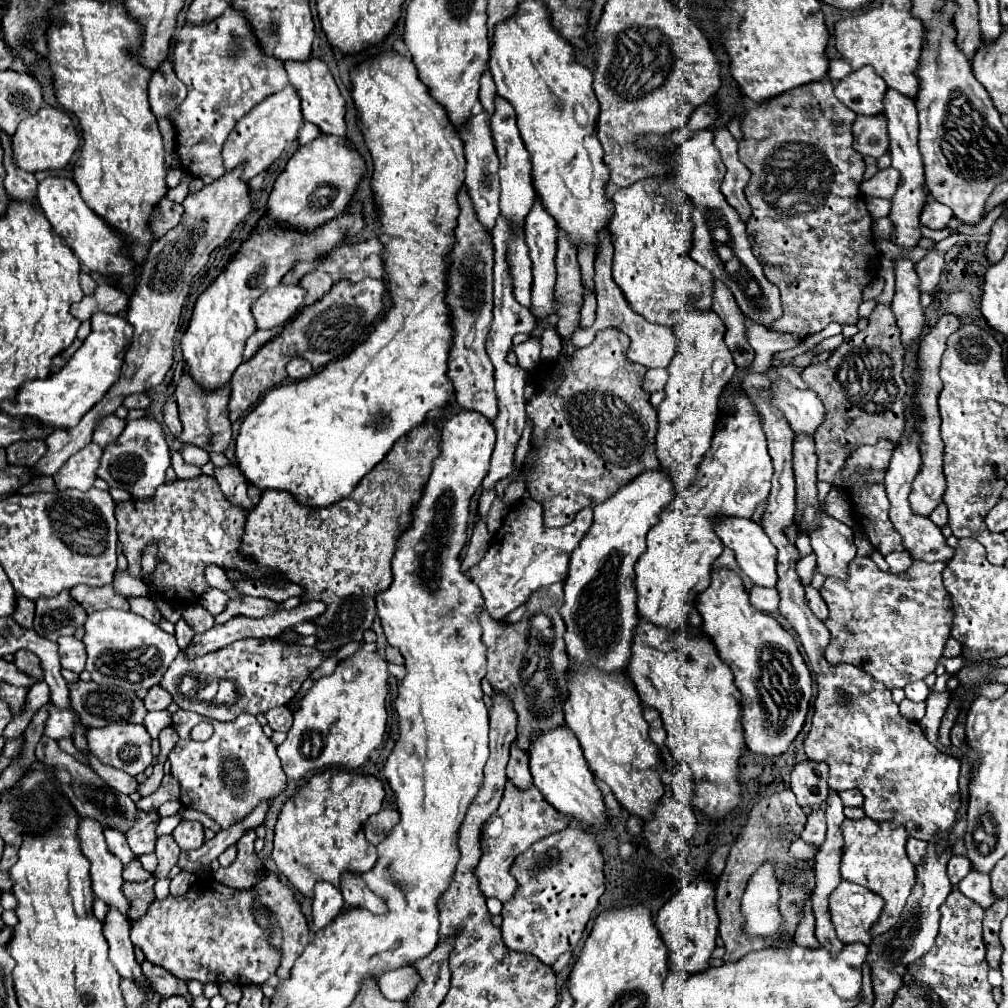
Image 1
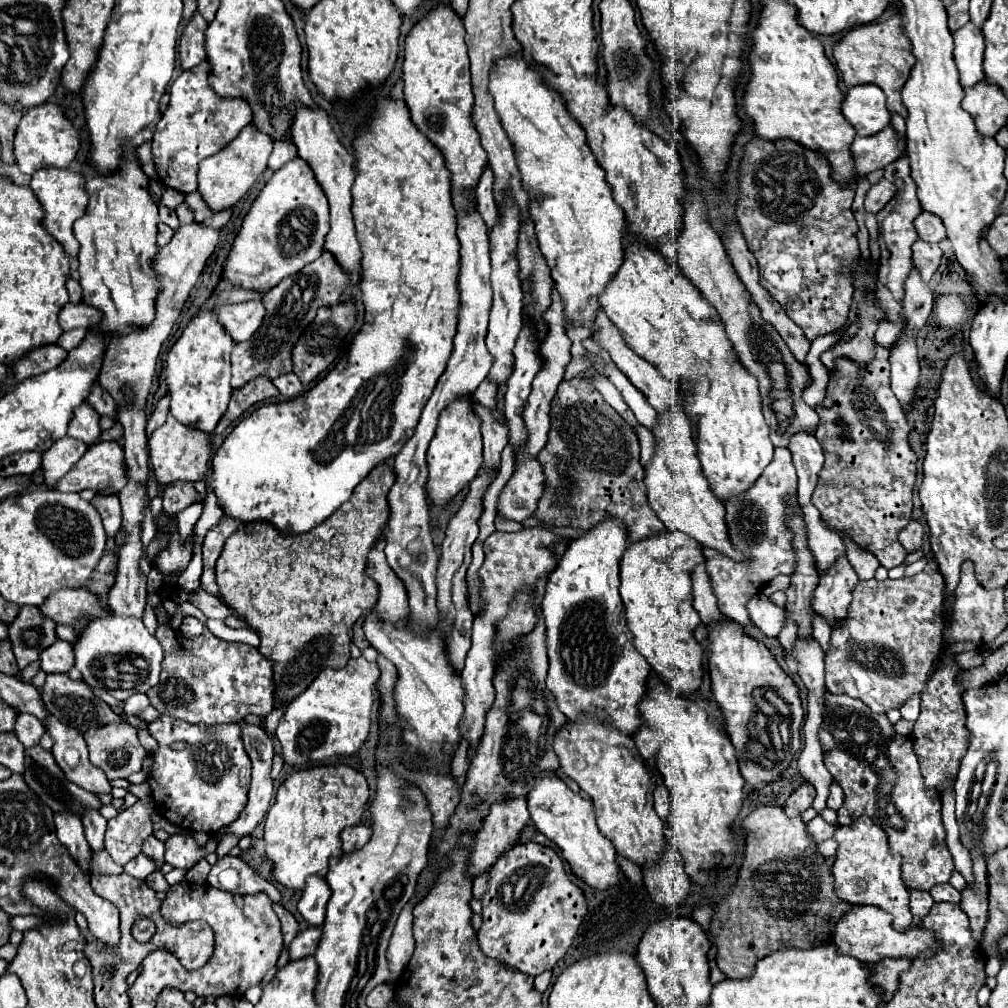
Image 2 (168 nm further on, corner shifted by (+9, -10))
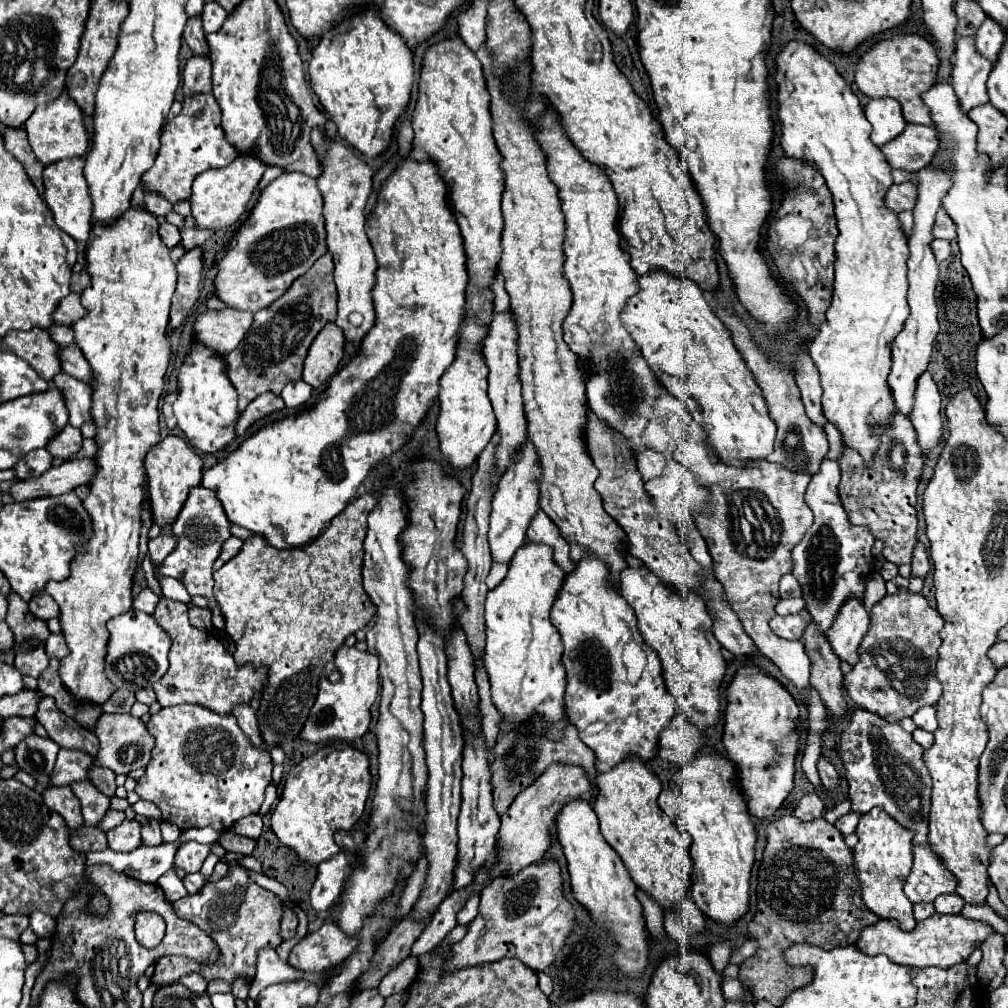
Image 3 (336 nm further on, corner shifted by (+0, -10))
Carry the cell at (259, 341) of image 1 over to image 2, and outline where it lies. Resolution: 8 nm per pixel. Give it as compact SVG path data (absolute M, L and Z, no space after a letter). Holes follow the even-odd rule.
M324 250L318 260L304 266L298 274L282 280L278 286L266 292L262 300L268 310L264 324L252 336L252 340L238 342L232 350L232 388L240 388L260 374L266 374L274 380L280 374L292 372L290 352L298 336L314 320L316 310L320 306L338 304L340 296L348 286L352 286L350 274L334 260L334 256L328 250Z

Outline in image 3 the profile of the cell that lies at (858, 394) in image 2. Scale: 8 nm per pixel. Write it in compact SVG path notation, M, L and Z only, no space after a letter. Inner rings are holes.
M899 412L893 414L893 426L881 436L879 452L873 458L873 466L867 468L857 452L845 448L839 458L841 484L839 496L843 508L849 514L851 524L869 526L871 534L885 542L885 560L901 566L911 564L911 556L917 544L917 484L923 470L921 450L913 424Z

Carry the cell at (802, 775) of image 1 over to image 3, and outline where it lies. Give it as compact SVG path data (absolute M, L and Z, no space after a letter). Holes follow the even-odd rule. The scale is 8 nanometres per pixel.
M813 792L813 794L807 794L807 796L801 798L799 806L795 808L795 816L797 816L799 820L803 820L803 822L809 822L809 820L813 820L813 818L823 816L823 810L825 810L825 808L823 808L821 798Z

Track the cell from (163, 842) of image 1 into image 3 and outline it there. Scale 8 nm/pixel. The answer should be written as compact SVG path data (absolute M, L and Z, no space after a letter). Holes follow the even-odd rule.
M149 818L147 824L143 824L141 836L143 836L143 844L145 844L145 846L157 846L157 844L161 844L159 824L161 824L161 822L159 822L159 820L153 820L153 818Z

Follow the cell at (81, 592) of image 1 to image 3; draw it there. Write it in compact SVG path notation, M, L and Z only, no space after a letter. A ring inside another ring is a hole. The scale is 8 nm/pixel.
M39 592L29 600L29 610L41 618L41 620L49 620L49 618L57 618L59 616L59 606L55 604L55 600L47 594L47 592Z

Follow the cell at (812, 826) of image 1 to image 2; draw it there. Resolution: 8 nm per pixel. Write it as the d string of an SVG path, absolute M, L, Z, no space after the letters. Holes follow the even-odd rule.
M816 816L816 818L810 820L806 826L808 826L808 836L810 836L810 840L814 840L814 844L820 844L820 842L832 838L832 834L834 834L834 830L836 830L836 826L826 824L826 822L822 820L822 816Z

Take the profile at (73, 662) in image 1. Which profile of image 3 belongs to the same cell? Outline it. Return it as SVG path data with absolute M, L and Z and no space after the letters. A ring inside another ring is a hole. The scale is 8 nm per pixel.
M49 634L47 642L45 642L45 652L47 652L49 658L57 658L57 660L67 656L69 648L67 648L67 644L63 640L63 634Z

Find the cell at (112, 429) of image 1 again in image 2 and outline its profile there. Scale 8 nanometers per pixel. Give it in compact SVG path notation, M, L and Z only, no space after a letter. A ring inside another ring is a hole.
M82 404L76 412L74 412L74 418L70 420L68 424L68 434L72 438L78 438L82 442L86 442L88 446L96 444L100 434L102 434L102 428L98 424L100 416L98 412L94 412L94 408L90 404Z

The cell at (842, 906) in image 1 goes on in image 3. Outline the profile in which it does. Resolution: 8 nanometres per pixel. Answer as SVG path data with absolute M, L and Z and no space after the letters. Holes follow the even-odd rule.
M933 914L921 922L911 932L903 932L895 920L879 920L875 926L869 926L861 932L857 946L865 954L887 954L891 962L903 966L939 966L951 968L955 964L965 962L975 948L987 940L987 934L995 932L989 924L969 920L961 914L947 916L947 914Z

